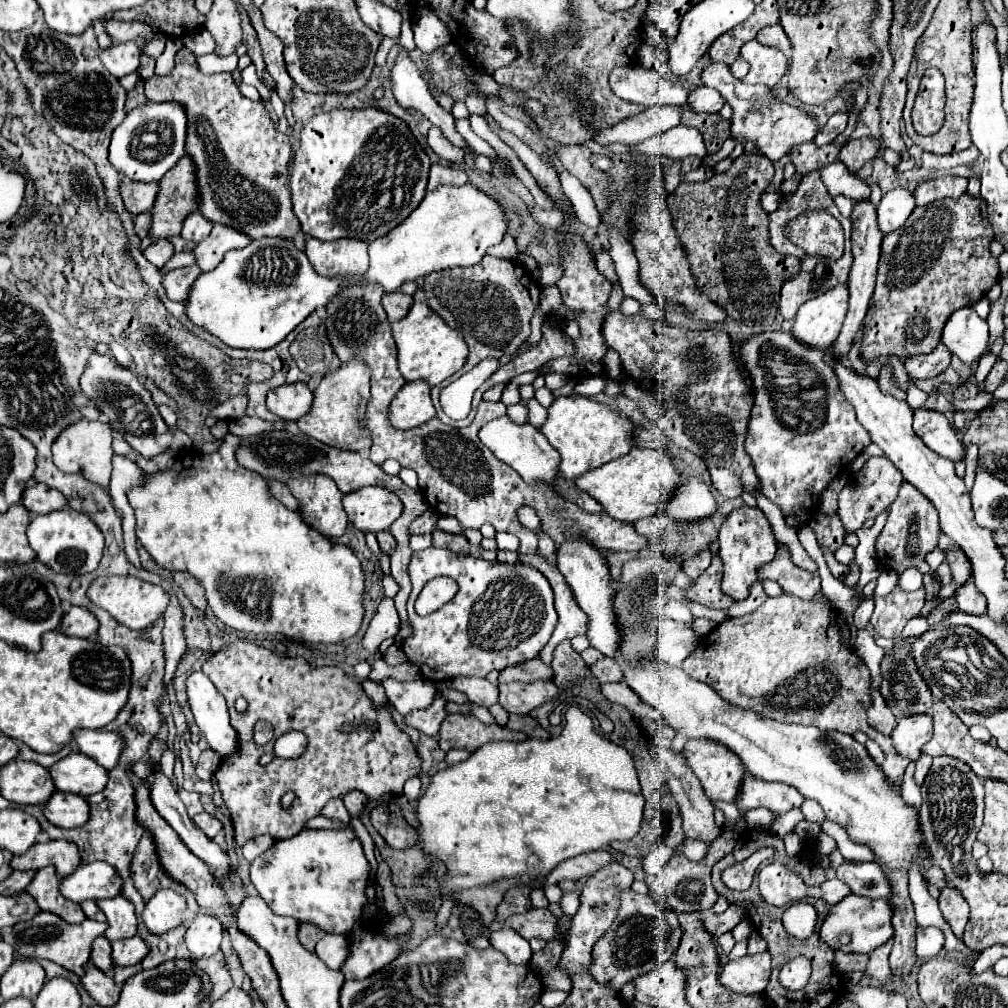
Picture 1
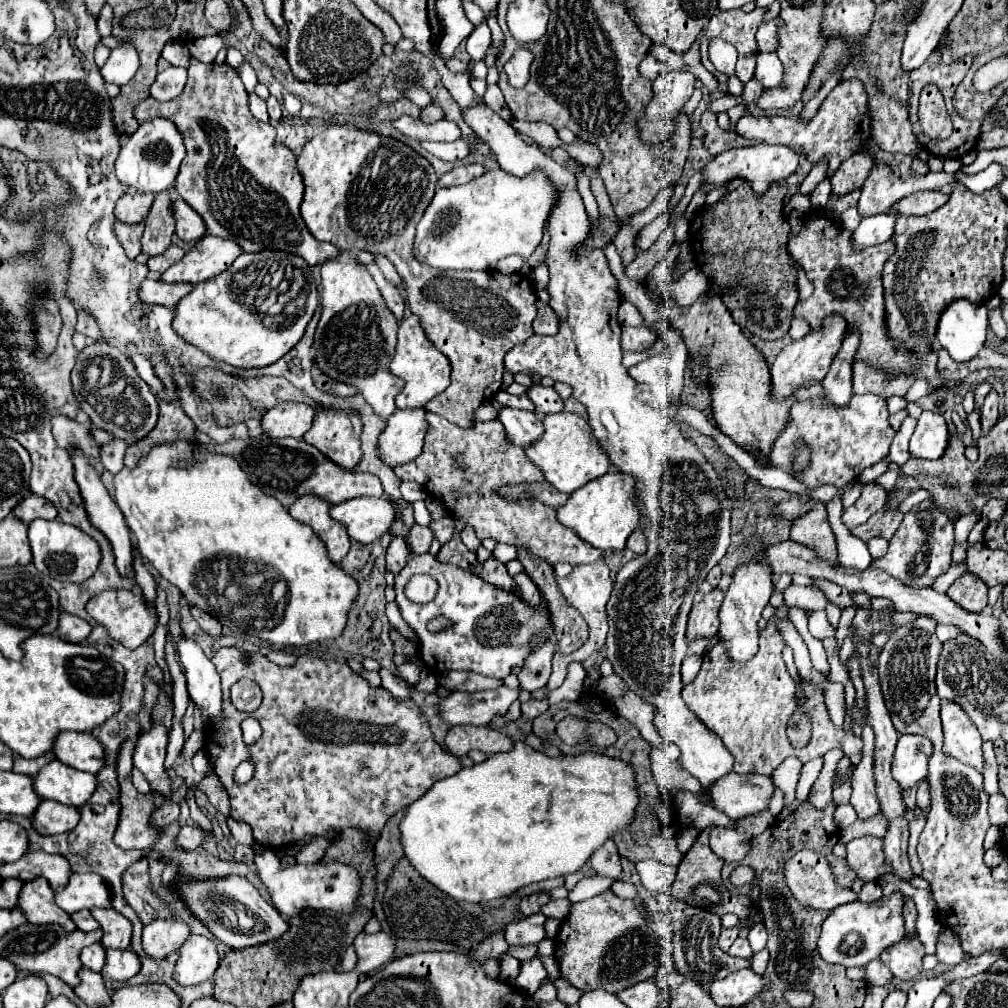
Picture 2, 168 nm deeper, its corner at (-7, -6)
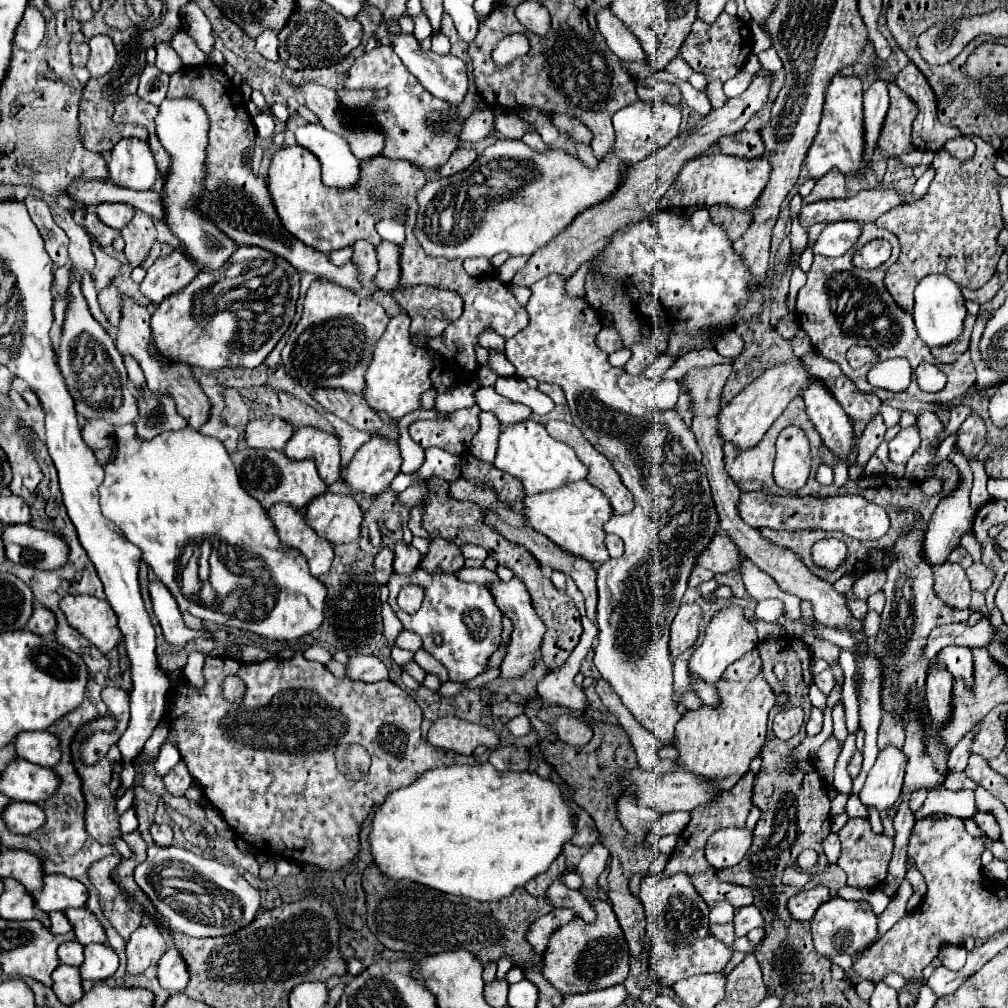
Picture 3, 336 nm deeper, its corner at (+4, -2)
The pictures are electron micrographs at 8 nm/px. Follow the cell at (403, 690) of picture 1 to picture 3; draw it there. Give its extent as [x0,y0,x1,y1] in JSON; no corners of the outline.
[347,656,387,682]

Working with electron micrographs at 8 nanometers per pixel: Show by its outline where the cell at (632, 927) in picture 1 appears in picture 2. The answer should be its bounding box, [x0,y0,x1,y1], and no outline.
[554,890,660,994]

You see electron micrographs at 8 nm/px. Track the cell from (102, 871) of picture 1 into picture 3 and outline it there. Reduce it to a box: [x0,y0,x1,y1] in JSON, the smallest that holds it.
[37,874,87,912]

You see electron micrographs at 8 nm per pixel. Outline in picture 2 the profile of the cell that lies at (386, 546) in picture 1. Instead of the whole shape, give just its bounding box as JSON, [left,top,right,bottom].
[386,536,410,576]

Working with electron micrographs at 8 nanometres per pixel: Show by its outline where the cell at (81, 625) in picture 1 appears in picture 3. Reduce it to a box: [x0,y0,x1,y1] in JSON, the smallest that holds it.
[27,606,57,636]

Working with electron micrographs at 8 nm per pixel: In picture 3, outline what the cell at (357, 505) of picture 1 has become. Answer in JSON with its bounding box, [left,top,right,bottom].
[307,492,363,544]

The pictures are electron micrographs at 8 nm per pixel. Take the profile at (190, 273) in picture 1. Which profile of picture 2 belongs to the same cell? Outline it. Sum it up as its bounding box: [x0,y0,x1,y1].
[138,280,192,310]

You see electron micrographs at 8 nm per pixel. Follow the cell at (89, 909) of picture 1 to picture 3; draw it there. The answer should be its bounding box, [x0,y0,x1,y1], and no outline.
[49,912,73,934]

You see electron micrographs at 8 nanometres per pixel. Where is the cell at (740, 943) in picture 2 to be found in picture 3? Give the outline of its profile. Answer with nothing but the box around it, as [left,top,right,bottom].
[711,924,733,946]

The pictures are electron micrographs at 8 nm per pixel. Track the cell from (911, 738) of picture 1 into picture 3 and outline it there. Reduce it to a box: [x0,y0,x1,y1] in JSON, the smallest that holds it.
[859,748,909,810]

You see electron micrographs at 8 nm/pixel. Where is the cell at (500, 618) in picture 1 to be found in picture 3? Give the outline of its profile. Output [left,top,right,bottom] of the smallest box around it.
[387,566,503,682]

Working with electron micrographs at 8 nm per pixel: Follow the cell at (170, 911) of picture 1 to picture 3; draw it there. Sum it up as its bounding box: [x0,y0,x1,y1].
[127,924,169,974]

